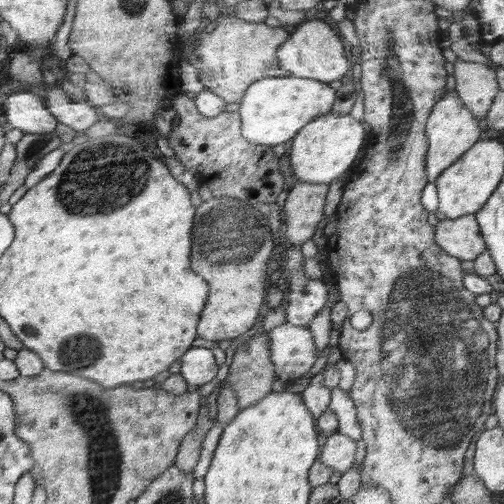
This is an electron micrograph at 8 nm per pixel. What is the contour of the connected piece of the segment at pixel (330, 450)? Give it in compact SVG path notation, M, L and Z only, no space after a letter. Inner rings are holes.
M336 432L330 435L323 443L321 459L319 461L324 466L345 473L354 464L356 442L357 440L346 436L345 433Z

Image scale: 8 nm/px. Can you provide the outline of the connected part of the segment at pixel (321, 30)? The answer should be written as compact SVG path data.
M320 19L307 21L305 24L293 28L294 35L286 44L282 44L282 52L278 52L278 60L282 60L282 69L288 74L302 79L318 80L322 83L337 83L348 72L348 60L344 56L342 40L338 34Z

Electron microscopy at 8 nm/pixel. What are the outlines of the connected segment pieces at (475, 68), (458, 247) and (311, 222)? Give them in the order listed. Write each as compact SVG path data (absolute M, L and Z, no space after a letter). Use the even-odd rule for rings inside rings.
M458 59L454 63L454 74L458 96L475 117L485 120L493 100L501 92L496 84L496 72L479 62Z
M475 214L441 220L435 227L437 244L450 253L450 256L460 260L474 260L488 250Z
M299 180L298 184L288 192L283 208L287 216L285 222L287 231L284 235L292 245L301 245L312 238L312 234L318 228L318 222L322 220L324 200L328 200L328 183L307 183Z

